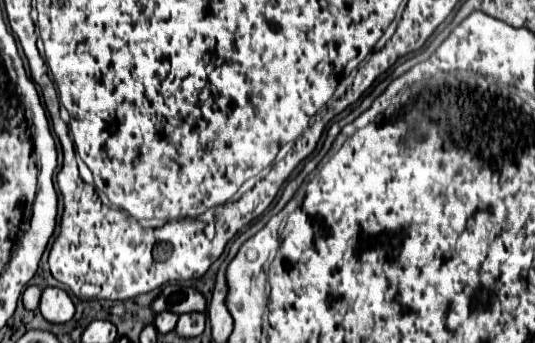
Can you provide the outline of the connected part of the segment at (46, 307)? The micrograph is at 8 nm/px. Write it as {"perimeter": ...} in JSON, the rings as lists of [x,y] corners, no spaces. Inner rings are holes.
{"perimeter":[[[46,287],[42,291],[40,311],[50,323],[66,323],[74,315],[74,303],[64,289]]]}

